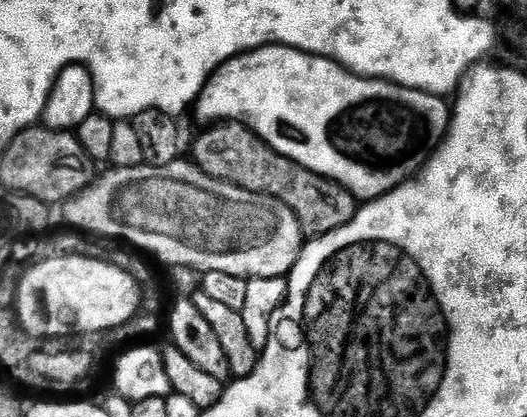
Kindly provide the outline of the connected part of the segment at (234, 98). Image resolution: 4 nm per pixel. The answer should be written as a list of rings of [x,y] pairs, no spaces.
[[[275,45],[249,50],[225,62],[206,81],[196,103],[197,110],[199,120],[206,124],[238,122],[250,127],[280,156],[343,186],[358,200],[384,196],[414,177],[446,137],[452,113],[445,97],[364,78],[337,61]]]

